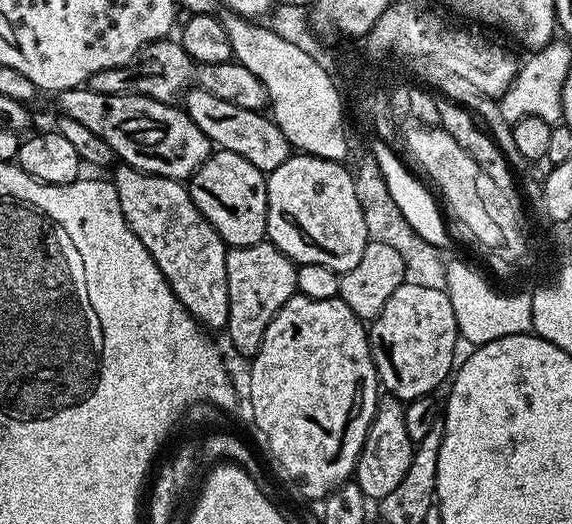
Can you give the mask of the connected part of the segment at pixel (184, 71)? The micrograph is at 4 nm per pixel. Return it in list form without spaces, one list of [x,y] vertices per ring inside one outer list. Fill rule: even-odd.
[[[174,38],[159,39],[156,43],[149,43],[141,52],[141,62],[138,64],[139,75],[134,66],[114,67],[108,71],[97,73],[89,80],[91,90],[97,93],[109,93],[110,95],[126,95],[138,92],[147,95],[150,99],[156,99],[162,103],[174,104],[175,98],[186,96],[195,78],[197,64],[191,60],[189,53],[185,53],[182,43]]]

